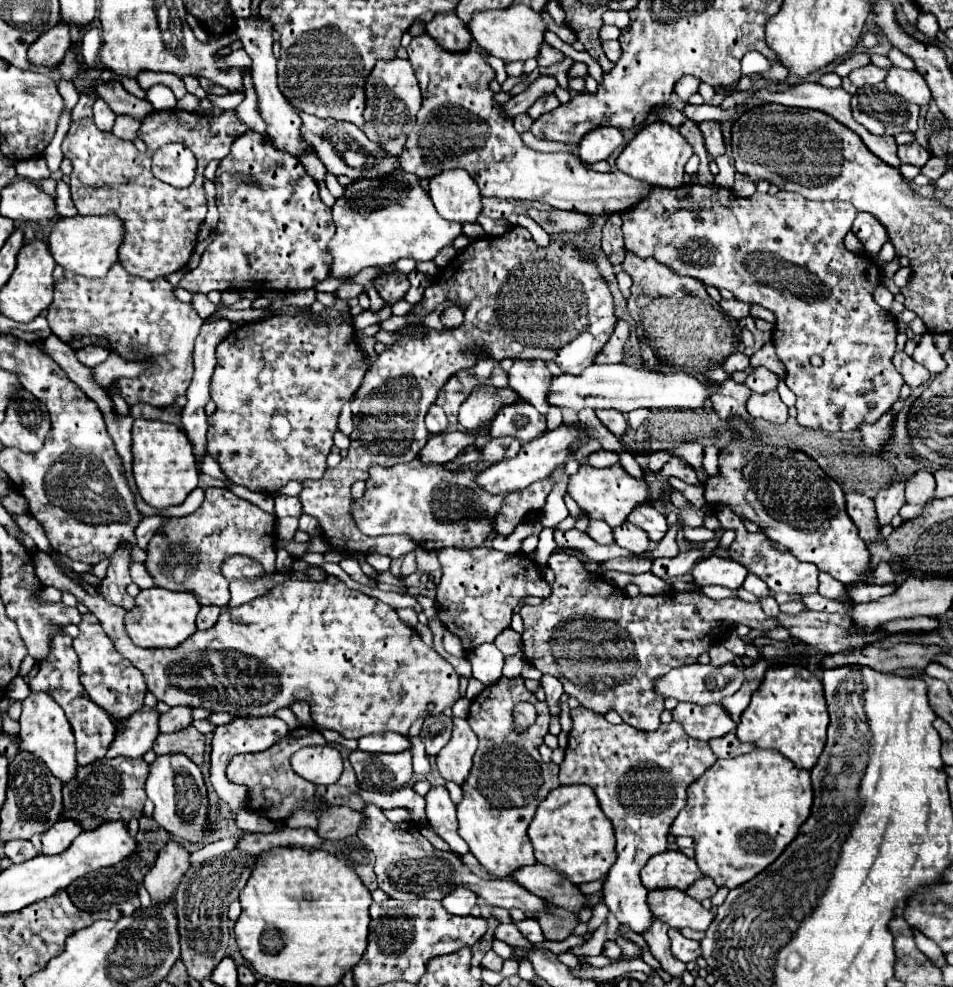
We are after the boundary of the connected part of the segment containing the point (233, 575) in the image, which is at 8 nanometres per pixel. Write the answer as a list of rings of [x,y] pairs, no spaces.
[[[245,555],[227,557],[221,563],[221,573],[227,581],[259,581],[267,577],[265,569],[259,567],[259,561]]]

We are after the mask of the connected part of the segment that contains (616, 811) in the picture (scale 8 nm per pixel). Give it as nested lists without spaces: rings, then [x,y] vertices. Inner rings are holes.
[[[585,707],[573,709],[573,721],[559,779],[561,785],[589,785],[603,813],[613,823],[617,861],[605,877],[603,897],[619,923],[627,923],[631,931],[643,933],[651,925],[651,911],[647,907],[649,889],[641,883],[639,871],[653,855],[667,849],[669,827],[687,803],[687,785],[711,767],[717,757],[705,741],[689,737],[675,721],[661,725],[657,731],[637,731],[627,723],[613,725]]]

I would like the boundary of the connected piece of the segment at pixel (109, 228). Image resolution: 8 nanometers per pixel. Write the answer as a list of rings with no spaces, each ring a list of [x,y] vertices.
[[[113,213],[109,215],[77,215],[77,217],[61,217],[53,223],[49,233],[49,251],[57,265],[65,271],[85,275],[85,277],[103,277],[111,263],[117,261],[117,247],[123,237],[121,219]]]

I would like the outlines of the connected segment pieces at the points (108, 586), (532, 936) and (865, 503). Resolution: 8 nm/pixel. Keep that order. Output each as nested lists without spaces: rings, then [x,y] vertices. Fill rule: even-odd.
[[[127,545],[125,549],[117,549],[111,555],[111,565],[107,569],[107,577],[103,579],[99,591],[101,595],[113,603],[119,605],[123,609],[131,609],[133,607],[133,597],[127,595],[127,585],[131,583],[131,575],[129,575],[129,563],[127,563],[127,555],[131,555],[131,545]]]
[[[527,917],[527,919],[523,919],[523,921],[515,921],[515,925],[519,927],[519,931],[521,931],[531,943],[545,941],[545,939],[543,939],[543,931],[541,931],[539,923],[537,923],[533,917]]]
[[[847,493],[847,513],[857,525],[863,541],[879,541],[879,527],[875,527],[875,505],[873,499],[861,495],[861,493]]]

